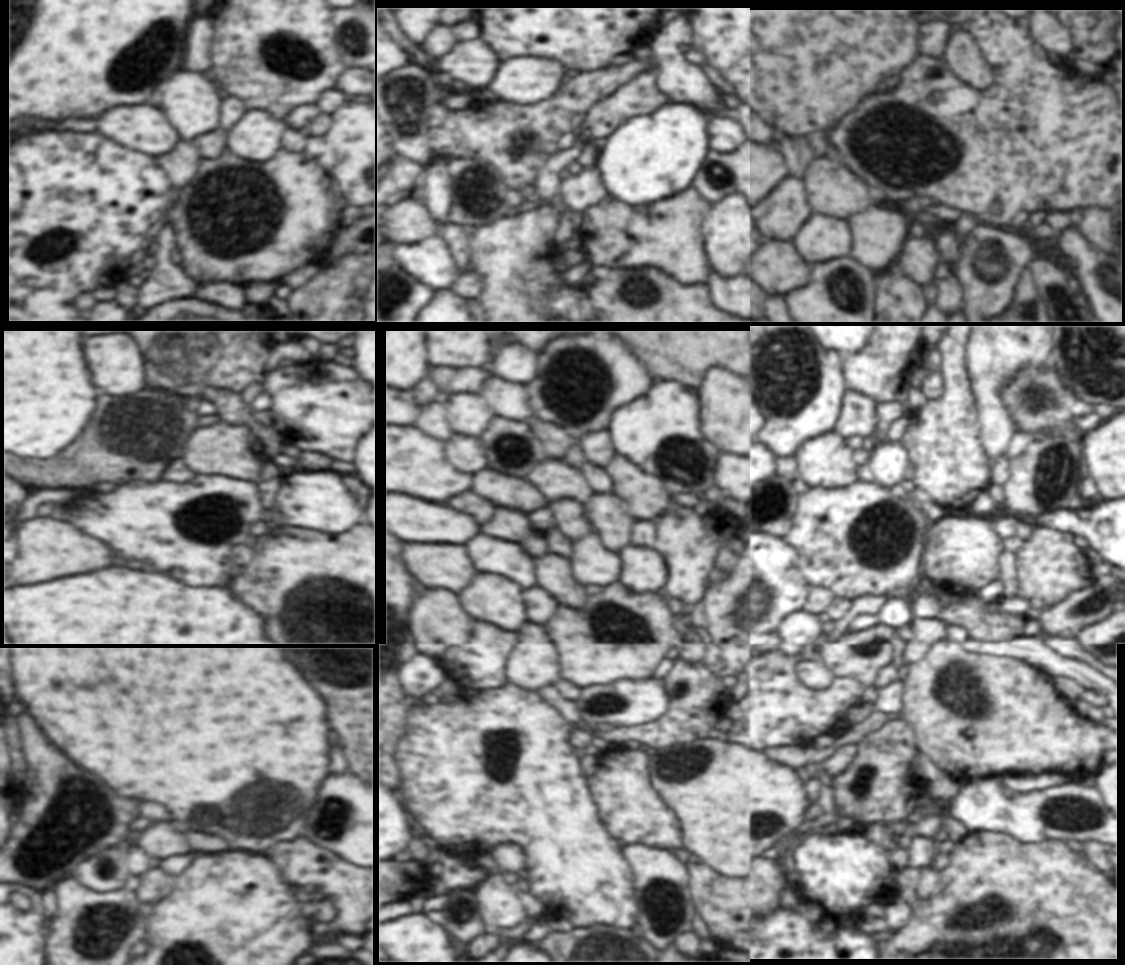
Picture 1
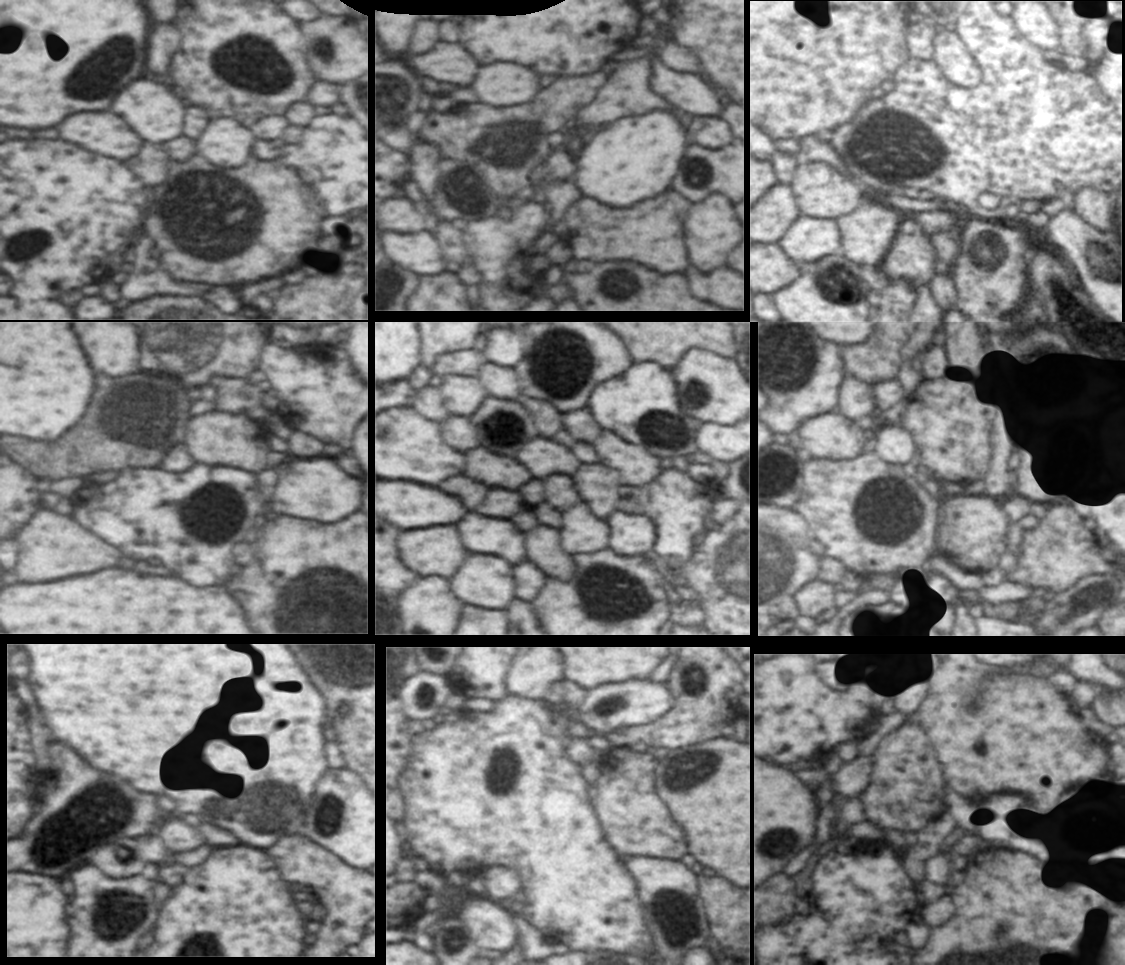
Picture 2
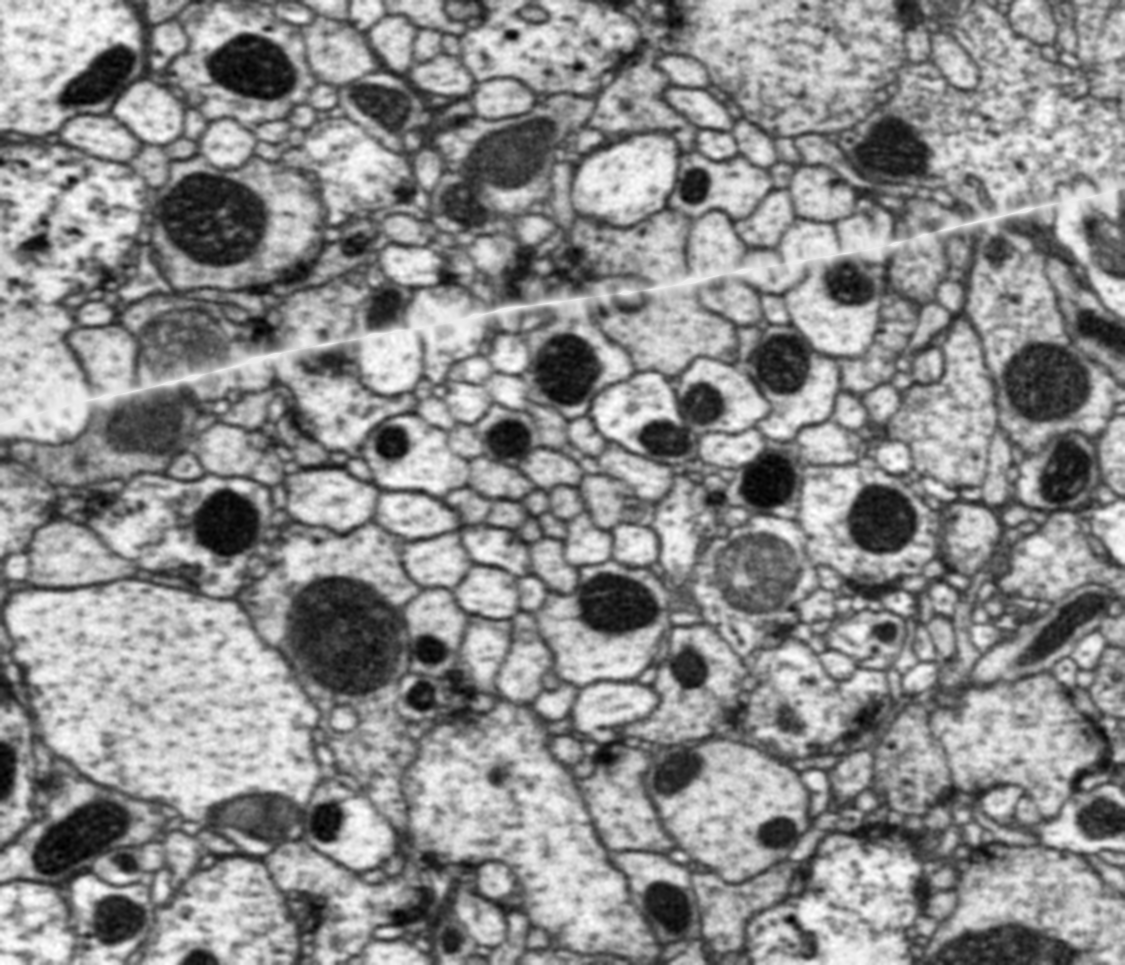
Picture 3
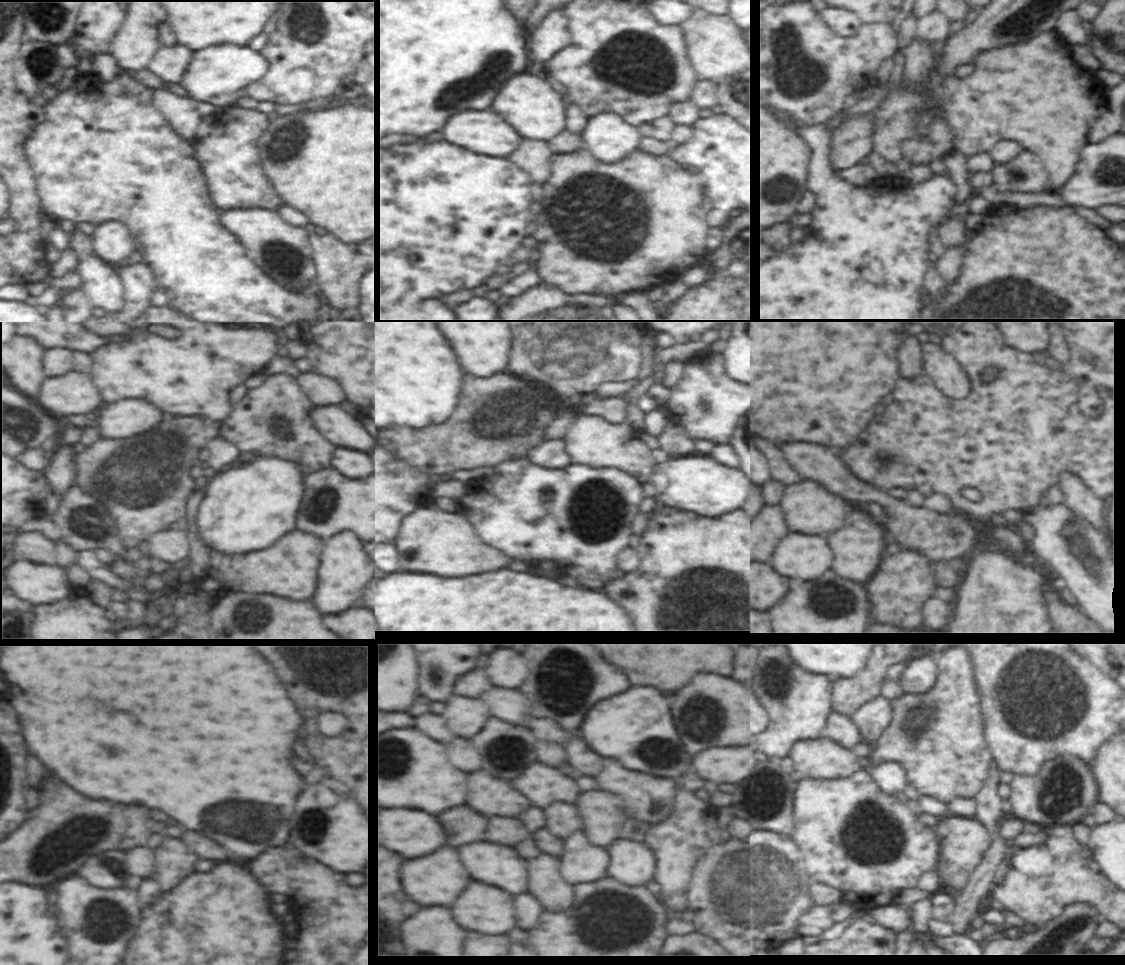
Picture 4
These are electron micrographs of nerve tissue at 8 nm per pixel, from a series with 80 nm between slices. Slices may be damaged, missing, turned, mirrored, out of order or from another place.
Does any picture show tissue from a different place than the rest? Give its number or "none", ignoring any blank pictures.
none

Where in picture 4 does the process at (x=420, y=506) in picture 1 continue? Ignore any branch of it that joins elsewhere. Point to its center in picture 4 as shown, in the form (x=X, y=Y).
(x=412, y=834)

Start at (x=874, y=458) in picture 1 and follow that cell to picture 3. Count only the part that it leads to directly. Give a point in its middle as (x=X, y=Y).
(x=894, y=458)

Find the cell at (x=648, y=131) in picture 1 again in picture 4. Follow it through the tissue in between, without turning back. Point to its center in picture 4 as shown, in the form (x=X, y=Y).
(x=247, y=510)

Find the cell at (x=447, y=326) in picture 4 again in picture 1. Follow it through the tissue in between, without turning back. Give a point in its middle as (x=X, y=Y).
(x=114, y=362)

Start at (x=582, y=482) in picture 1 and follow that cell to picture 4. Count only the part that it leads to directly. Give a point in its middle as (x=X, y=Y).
(x=540, y=784)

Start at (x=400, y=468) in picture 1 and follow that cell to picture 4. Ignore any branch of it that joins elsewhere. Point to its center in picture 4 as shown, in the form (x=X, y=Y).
(x=404, y=768)

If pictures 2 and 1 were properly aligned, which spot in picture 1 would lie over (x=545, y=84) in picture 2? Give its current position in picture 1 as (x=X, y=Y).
(x=561, y=83)

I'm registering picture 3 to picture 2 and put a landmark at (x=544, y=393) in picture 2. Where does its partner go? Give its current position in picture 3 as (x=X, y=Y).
(x=549, y=401)

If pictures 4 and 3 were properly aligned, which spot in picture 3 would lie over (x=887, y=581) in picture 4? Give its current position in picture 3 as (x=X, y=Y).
(x=904, y=269)

